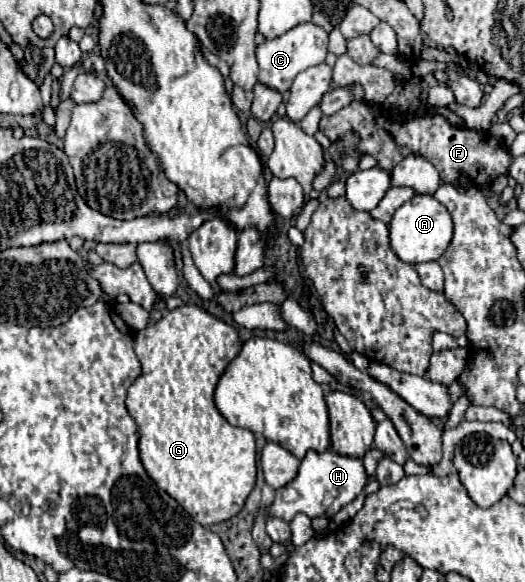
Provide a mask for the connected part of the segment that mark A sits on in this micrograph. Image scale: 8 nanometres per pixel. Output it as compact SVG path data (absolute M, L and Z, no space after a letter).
M417 194L413 200L405 202L389 222L391 234L391 248L393 252L407 264L421 264L439 260L441 254L447 250L453 238L453 222L447 208L435 200L431 194Z

